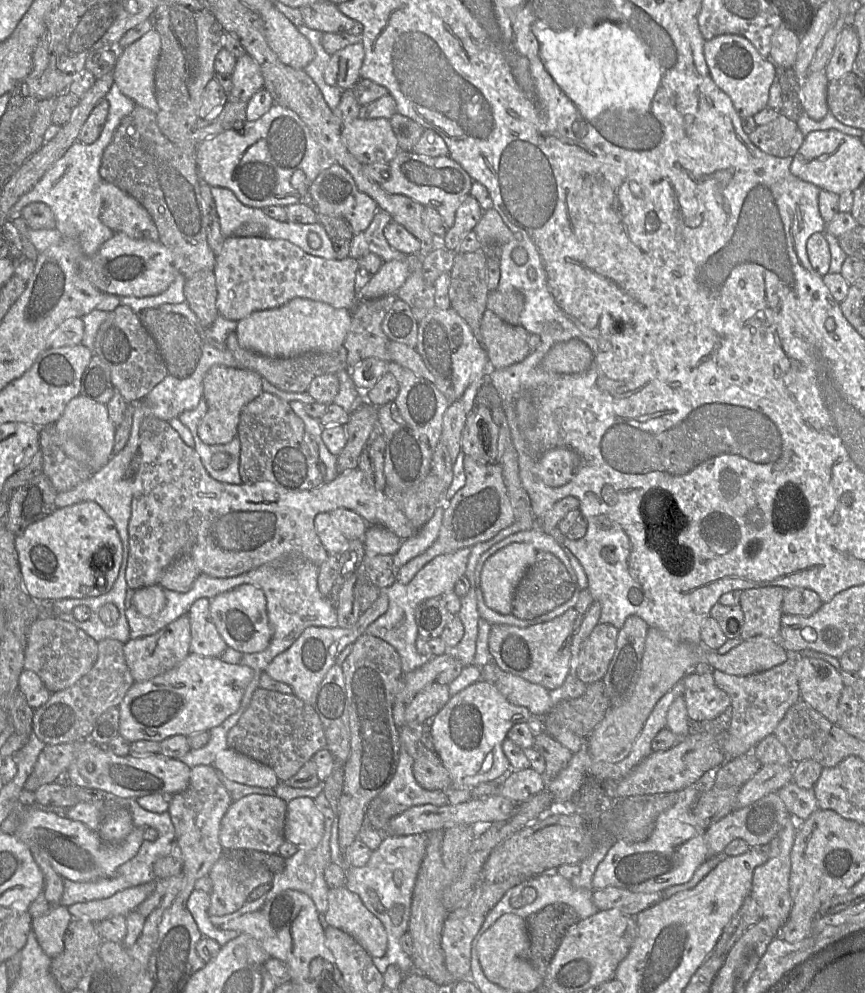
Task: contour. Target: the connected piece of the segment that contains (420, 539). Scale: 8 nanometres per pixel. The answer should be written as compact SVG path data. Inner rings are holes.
M440 506L433 517L418 532L402 541L399 550L393 555L396 568L401 568L408 561L425 552L438 537L444 515L444 507Z

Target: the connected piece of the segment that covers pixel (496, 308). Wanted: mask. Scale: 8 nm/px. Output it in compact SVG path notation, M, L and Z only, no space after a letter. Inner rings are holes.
M519 290L510 292L491 291L488 294L487 309L494 312L504 322L520 325L520 316L524 309L525 297Z

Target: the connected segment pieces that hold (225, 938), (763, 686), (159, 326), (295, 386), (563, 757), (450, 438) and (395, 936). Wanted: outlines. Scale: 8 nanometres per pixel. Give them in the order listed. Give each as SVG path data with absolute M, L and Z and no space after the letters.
M194 889L191 893L187 907L193 916L203 936L217 941L221 946L238 937L241 932L235 930L224 930L215 926L210 921L208 909L211 904L210 894L202 890Z
M789 654L786 662L747 676L731 675L716 669L713 671L716 685L723 689L731 700L730 723L723 737L726 760L752 752L762 739L774 734L788 709L801 699L795 673L796 661L797 655Z
M145 309L139 313L142 325L153 337L162 358L166 364L168 374L178 379L186 379L195 371L202 353L202 346L206 339L202 337L200 325L193 325L181 315L163 312L161 309Z
M232 332L226 339L226 348L232 353L239 368L258 373L272 385L286 392L307 392L312 380L324 374L336 374L347 370L347 350L342 345L333 352L309 351L292 357L269 357L244 349L240 346L236 333Z
M543 730L534 736L534 747L543 755L546 763L545 777L555 778L570 762L573 753Z
M484 378L473 381L464 391L462 397L451 402L443 416L443 428L440 441L448 449L453 462L461 449L462 432L468 415L474 412L475 398L478 390L484 384Z
M413 834L407 836L385 835L379 847L372 851L368 863L363 867L346 867L346 887L361 898L366 908L373 913L383 924L387 934L387 951L382 957L372 957L377 969L384 974L388 966L397 965L404 974L414 970L411 956L407 955L400 943L401 936L408 932L411 915L413 892L426 853L427 834Z

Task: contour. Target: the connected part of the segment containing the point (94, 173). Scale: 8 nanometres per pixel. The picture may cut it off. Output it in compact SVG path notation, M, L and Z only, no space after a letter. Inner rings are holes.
M113 83L105 99L109 102L109 113L99 138L92 144L74 142L66 153L56 161L43 175L41 180L14 204L10 210L10 219L21 216L22 209L33 202L43 202L54 213L56 228L64 238L77 240L82 252L87 257L93 257L99 248L115 234L104 225L100 219L102 201L97 187L103 181L99 174L102 156L110 144L114 132L122 119L129 115L136 103L125 96L116 83Z

